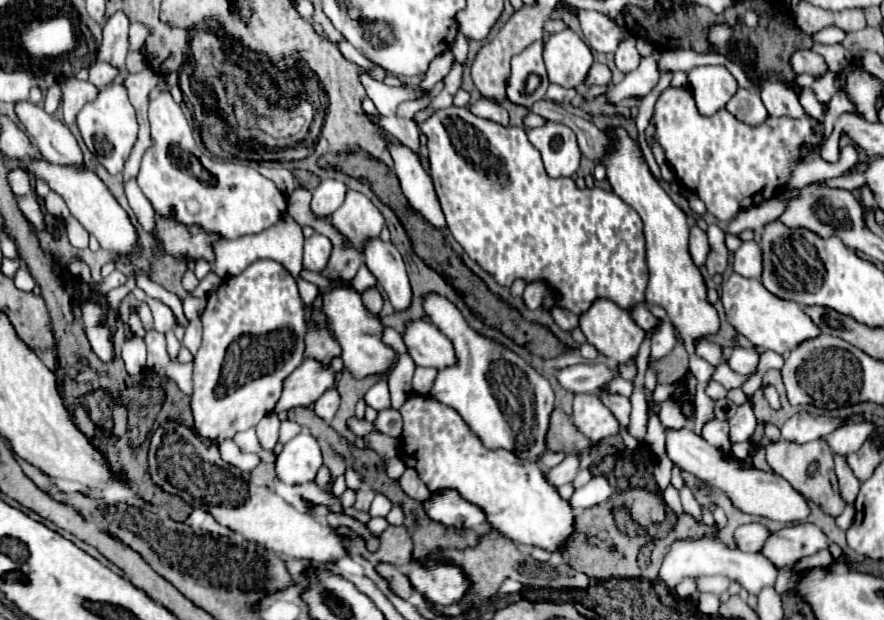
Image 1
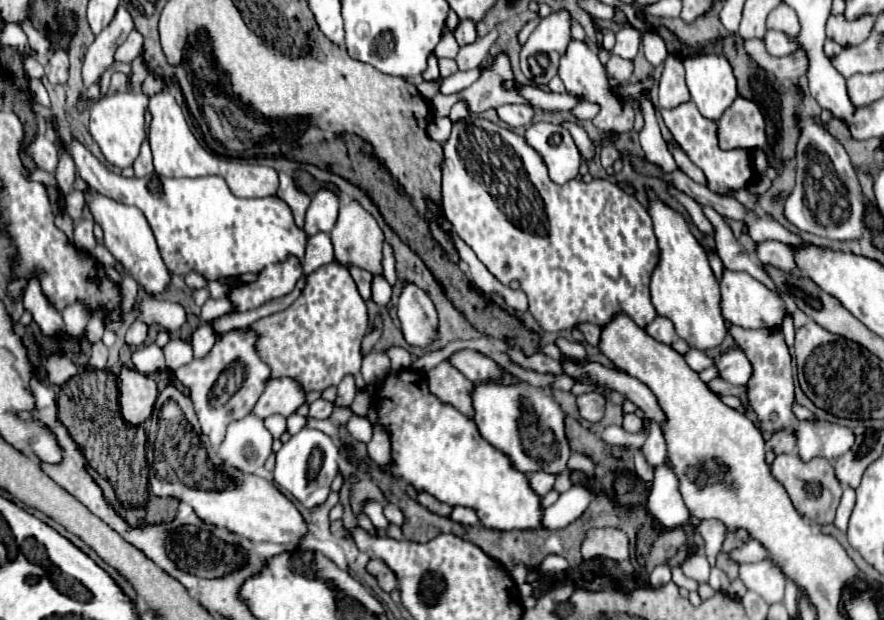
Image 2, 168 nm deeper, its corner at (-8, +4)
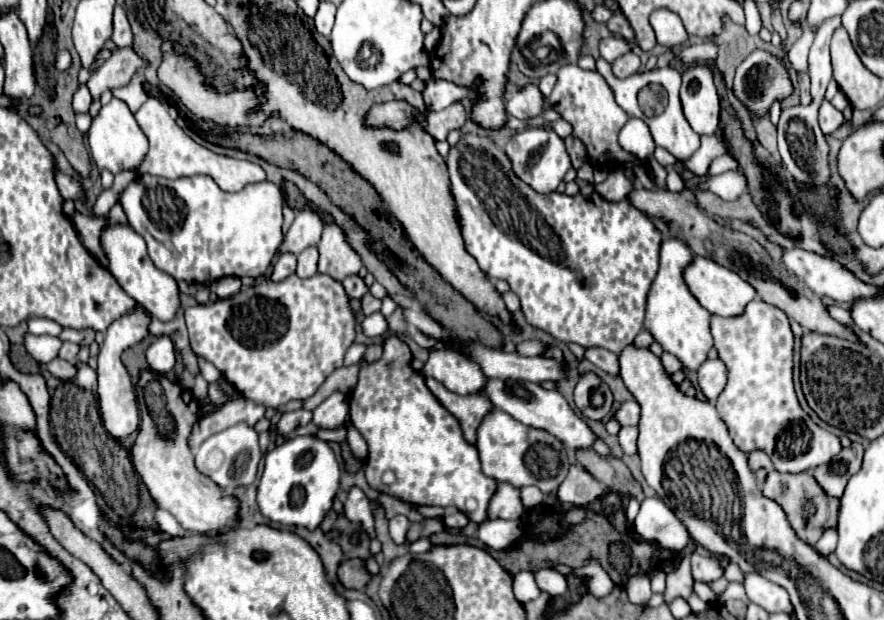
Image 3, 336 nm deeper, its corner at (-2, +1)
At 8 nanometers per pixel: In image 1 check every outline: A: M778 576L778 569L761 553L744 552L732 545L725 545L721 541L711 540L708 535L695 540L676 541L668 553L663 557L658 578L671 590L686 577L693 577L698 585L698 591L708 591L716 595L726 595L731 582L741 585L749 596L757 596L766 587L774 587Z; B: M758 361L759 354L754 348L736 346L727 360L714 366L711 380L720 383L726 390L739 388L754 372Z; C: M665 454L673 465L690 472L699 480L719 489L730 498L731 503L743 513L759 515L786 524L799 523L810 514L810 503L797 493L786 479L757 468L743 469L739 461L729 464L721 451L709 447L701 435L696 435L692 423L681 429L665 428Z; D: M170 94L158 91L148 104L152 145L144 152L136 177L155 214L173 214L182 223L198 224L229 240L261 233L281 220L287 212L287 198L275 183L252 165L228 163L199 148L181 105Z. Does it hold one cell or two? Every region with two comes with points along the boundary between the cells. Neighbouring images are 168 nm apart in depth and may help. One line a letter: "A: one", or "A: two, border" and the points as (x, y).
A: two, border (695, 578), (701, 574), (722, 574), (731, 581)
B: two, border (725, 360), (734, 371), (747, 376)
C: one
D: one

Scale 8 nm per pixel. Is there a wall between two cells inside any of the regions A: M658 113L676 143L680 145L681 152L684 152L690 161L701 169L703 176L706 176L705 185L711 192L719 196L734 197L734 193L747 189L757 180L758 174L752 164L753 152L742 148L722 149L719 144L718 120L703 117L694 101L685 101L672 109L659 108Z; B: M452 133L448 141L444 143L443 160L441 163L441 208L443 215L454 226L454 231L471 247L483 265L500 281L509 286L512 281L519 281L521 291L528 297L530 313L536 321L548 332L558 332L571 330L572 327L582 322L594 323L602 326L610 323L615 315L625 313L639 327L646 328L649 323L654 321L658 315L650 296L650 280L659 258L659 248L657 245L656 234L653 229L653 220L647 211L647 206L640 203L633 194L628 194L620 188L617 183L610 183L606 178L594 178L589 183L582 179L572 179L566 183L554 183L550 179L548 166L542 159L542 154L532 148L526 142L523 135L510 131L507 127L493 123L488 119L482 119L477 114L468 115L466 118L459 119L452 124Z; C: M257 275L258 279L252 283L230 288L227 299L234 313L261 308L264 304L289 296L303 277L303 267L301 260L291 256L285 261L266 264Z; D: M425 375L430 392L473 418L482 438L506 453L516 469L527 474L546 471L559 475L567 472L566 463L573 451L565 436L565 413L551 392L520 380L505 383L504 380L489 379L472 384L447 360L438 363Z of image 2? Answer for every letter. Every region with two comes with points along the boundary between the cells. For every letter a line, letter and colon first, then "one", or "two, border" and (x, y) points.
A: one
B: one
C: one
D: two, border (473, 384), (469, 390), (470, 407), (473, 417)

